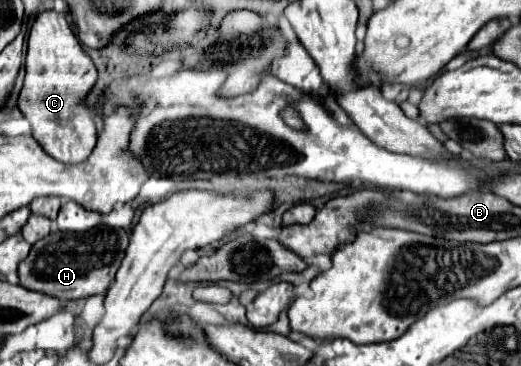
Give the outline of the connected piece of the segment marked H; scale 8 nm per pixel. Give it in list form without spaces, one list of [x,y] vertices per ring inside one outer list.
[[[99,225],[87,233],[53,231],[31,247],[27,259],[19,263],[19,279],[25,289],[39,291],[61,301],[105,293],[115,279],[115,271],[127,251],[129,233],[125,229]]]

